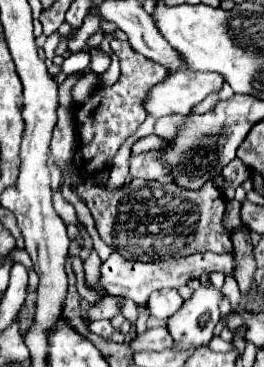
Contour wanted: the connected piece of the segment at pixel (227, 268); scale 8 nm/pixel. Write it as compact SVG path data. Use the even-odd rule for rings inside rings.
M111 253L107 261L101 263L101 285L107 289L109 295L125 295L133 299L135 303L145 303L147 297L165 287L179 289L181 285L191 285L197 289L201 285L201 277L211 273L211 271L221 271L225 275L233 273L233 253L217 255L217 253L195 253L187 257L175 257L169 261L151 261L151 263L141 263L141 261L127 261L119 253Z

